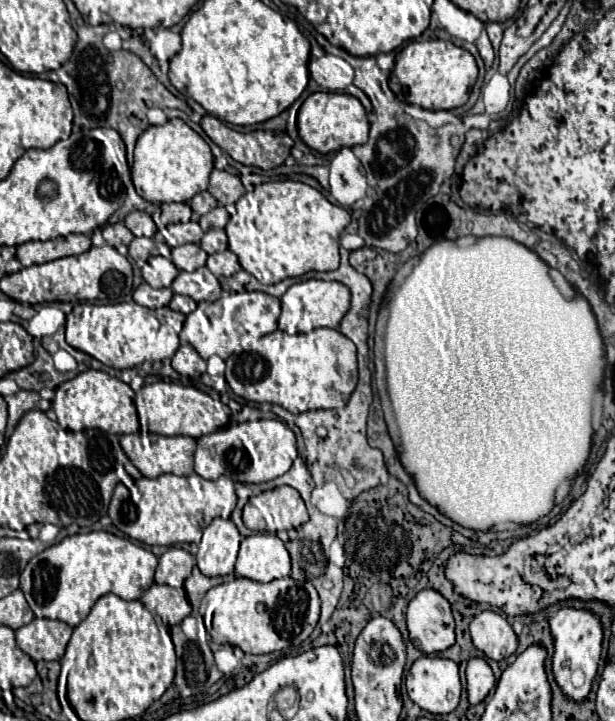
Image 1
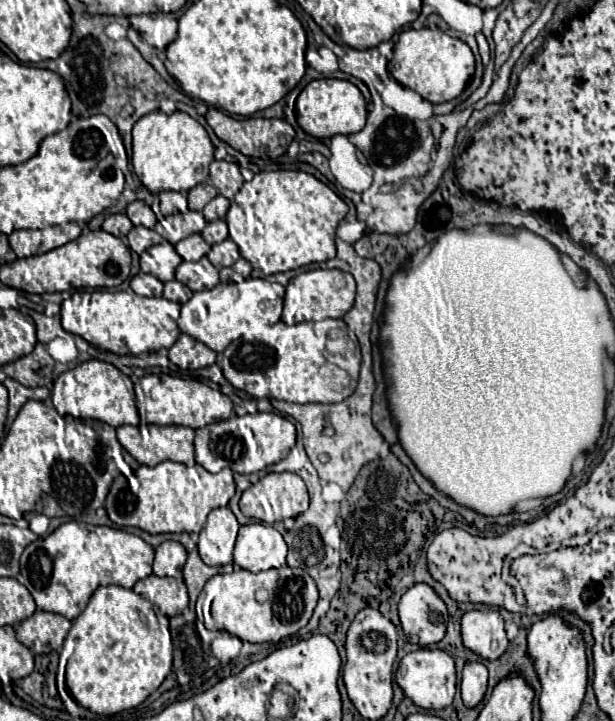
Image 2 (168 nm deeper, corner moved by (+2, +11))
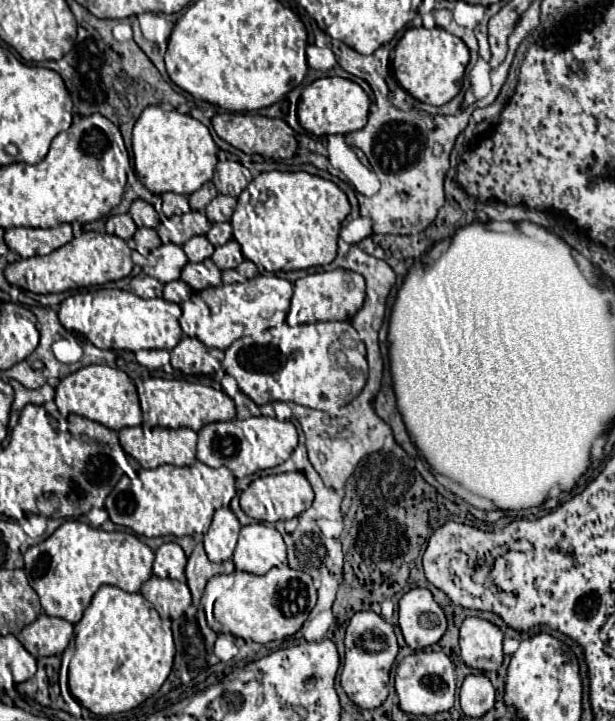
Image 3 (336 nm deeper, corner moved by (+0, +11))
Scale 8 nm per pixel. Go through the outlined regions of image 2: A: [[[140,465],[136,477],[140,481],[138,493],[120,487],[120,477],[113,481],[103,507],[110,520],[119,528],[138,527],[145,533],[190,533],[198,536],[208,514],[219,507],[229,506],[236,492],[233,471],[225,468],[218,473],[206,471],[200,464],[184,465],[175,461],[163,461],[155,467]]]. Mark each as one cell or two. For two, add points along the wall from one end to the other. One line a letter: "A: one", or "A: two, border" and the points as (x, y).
A: one

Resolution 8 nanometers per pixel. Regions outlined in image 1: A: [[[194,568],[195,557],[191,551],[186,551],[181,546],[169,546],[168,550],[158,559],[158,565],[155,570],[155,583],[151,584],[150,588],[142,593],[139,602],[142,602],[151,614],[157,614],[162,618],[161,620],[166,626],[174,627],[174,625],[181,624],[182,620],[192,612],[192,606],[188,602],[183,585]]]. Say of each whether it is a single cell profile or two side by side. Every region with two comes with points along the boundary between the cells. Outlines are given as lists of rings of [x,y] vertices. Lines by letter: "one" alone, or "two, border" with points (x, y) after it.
A: two, border (155, 583), (169, 585), (182, 588)

